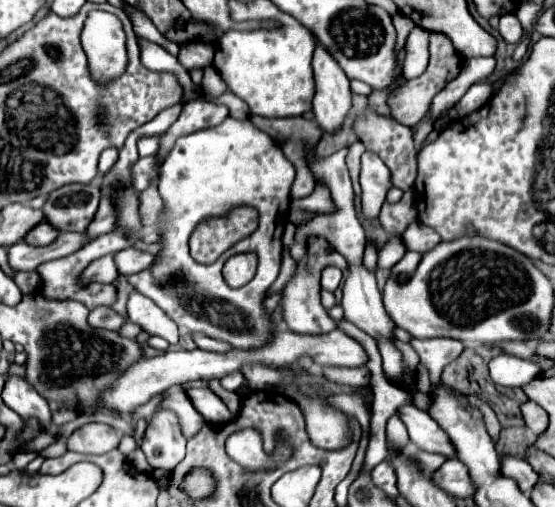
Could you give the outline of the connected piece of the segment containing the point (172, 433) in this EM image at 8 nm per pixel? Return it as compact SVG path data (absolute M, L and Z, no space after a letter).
M170 411L154 413L142 441L142 451L152 469L172 471L184 459L186 439L182 437L178 419Z

